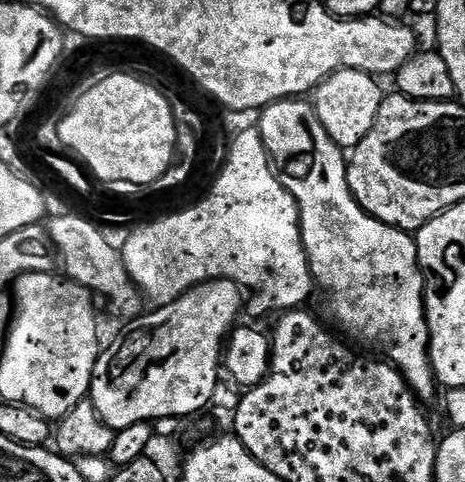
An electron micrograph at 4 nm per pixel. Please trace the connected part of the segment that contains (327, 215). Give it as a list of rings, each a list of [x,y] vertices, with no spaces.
[[[287,99],[285,101],[273,101],[261,110],[262,117],[256,122],[256,128],[259,135],[262,136],[262,142],[266,148],[266,154],[270,156],[273,168],[278,174],[280,183],[288,192],[294,196],[298,204],[298,214],[302,220],[302,246],[306,249],[306,257],[310,260],[310,273],[313,275],[317,288],[323,289],[330,296],[330,309],[334,312],[336,320],[342,324],[341,332],[343,334],[351,333],[358,341],[363,341],[366,345],[371,345],[385,360],[389,361],[395,369],[398,369],[404,375],[404,379],[410,384],[418,400],[423,403],[429,403],[434,397],[436,390],[436,378],[434,368],[430,365],[430,328],[426,322],[426,278],[422,276],[422,269],[418,266],[418,242],[411,234],[405,233],[403,229],[397,229],[391,225],[386,225],[380,219],[376,219],[371,213],[366,213],[360,207],[360,203],[352,195],[348,187],[348,175],[346,166],[348,157],[344,150],[324,131],[324,123],[316,115],[313,104],[306,99]]]

